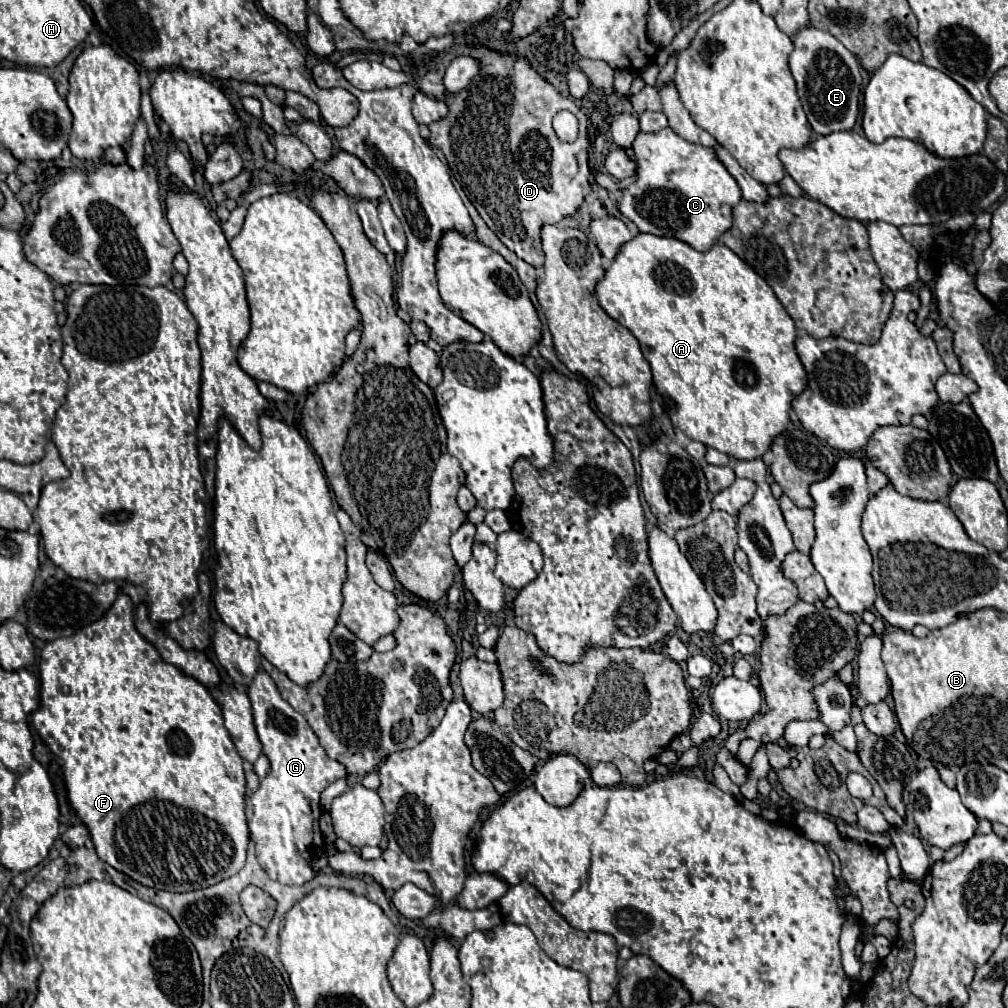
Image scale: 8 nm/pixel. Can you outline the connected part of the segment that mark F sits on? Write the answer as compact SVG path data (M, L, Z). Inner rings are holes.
M121 593L99 621L81 627L79 631L75 631L75 635L59 637L55 641L45 643L39 661L39 675L41 675L41 709L37 709L31 715L31 723L35 731L41 735L41 739L47 743L47 747L65 761L63 775L69 793L69 803L77 811L81 821L87 825L97 855L105 863L109 863L111 867L129 875L131 879L135 879L145 887L165 889L173 893L209 887L241 871L241 867L245 865L245 853L249 843L249 829L245 821L245 773L241 767L243 761L223 725L221 709L207 691L207 687L197 679L185 675L179 667L165 663L155 645L149 643L143 635L139 635L133 623L133 603L129 595ZM64 687L69 687L68 692L62 691Z

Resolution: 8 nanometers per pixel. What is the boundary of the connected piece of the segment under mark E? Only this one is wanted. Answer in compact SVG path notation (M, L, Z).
M805 27L793 37L793 53L789 57L789 67L793 79L797 81L797 93L803 103L805 115L819 135L829 135L833 131L847 131L855 125L859 115L859 93L861 93L861 73L857 57L831 33Z

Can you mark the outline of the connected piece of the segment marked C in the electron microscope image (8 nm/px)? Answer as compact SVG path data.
M669 127L661 129L659 133L639 133L633 149L639 163L637 181L623 191L619 211L627 219L631 219L643 233L675 237L689 243L697 251L707 251L717 241L717 237L731 227L731 209L741 201L741 189L737 181L717 161L713 149L689 143Z

